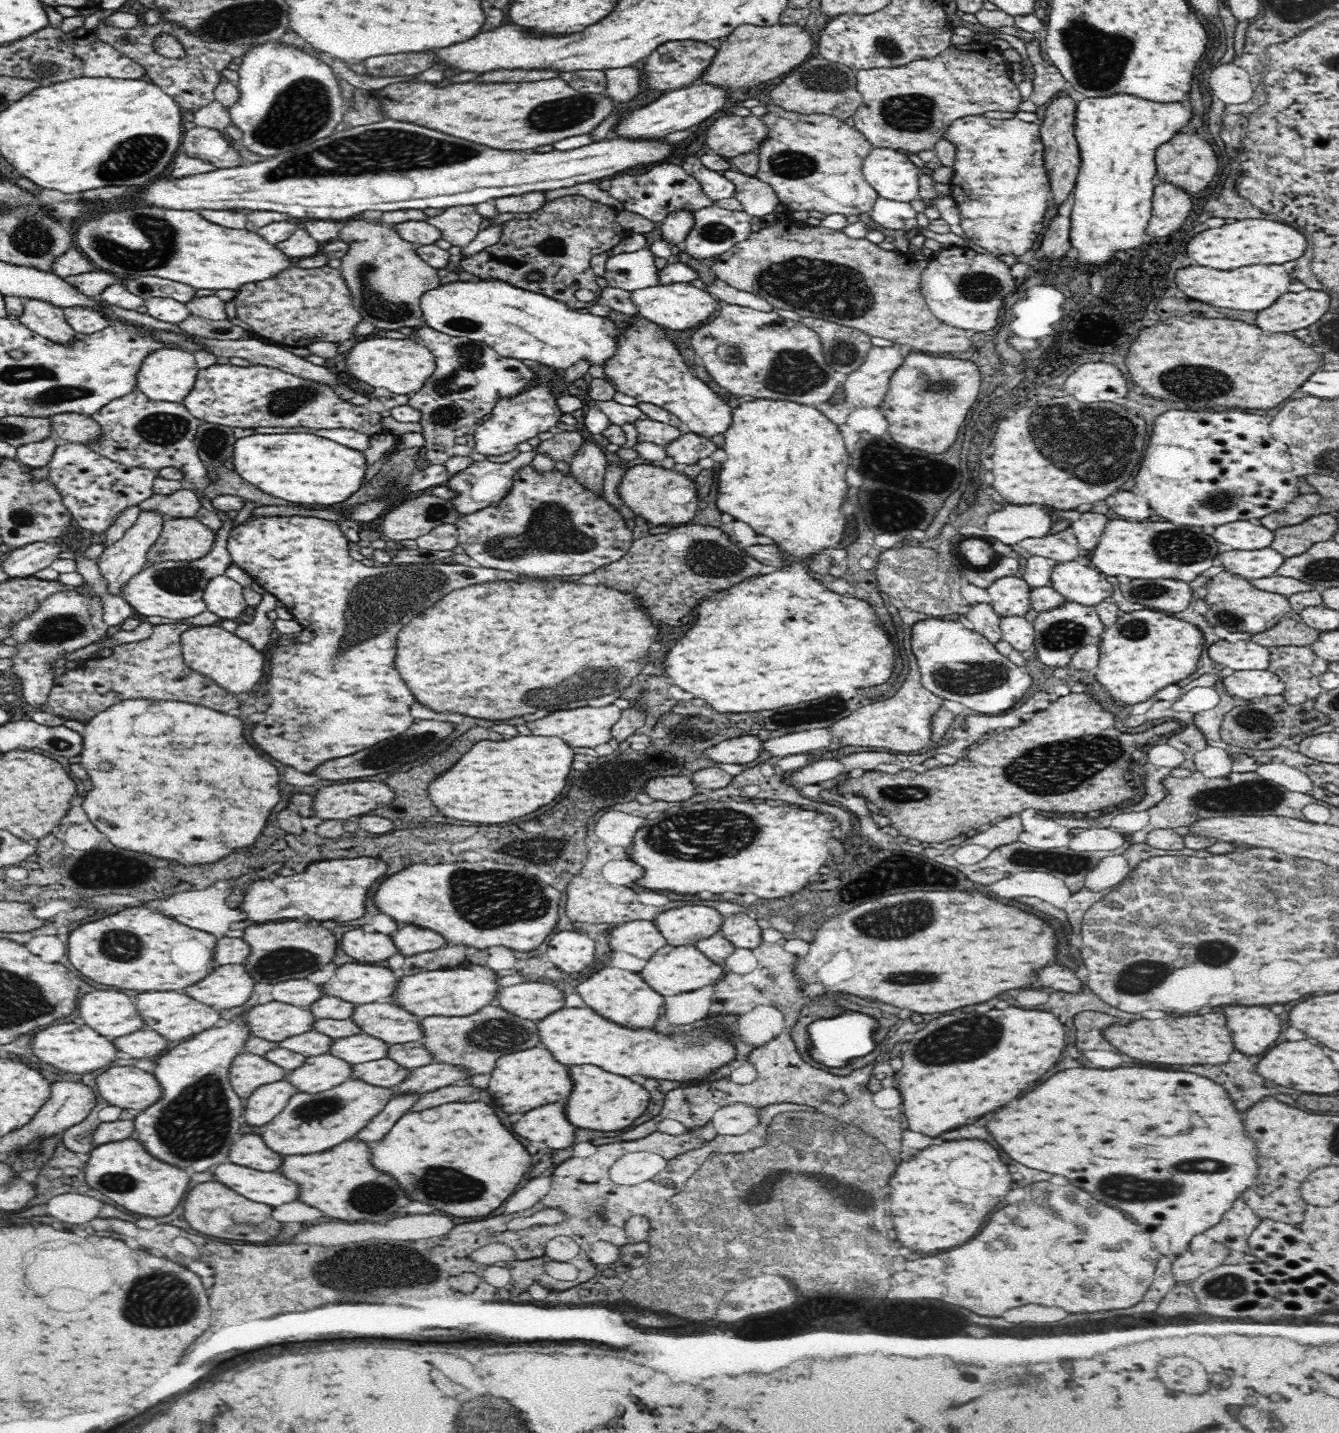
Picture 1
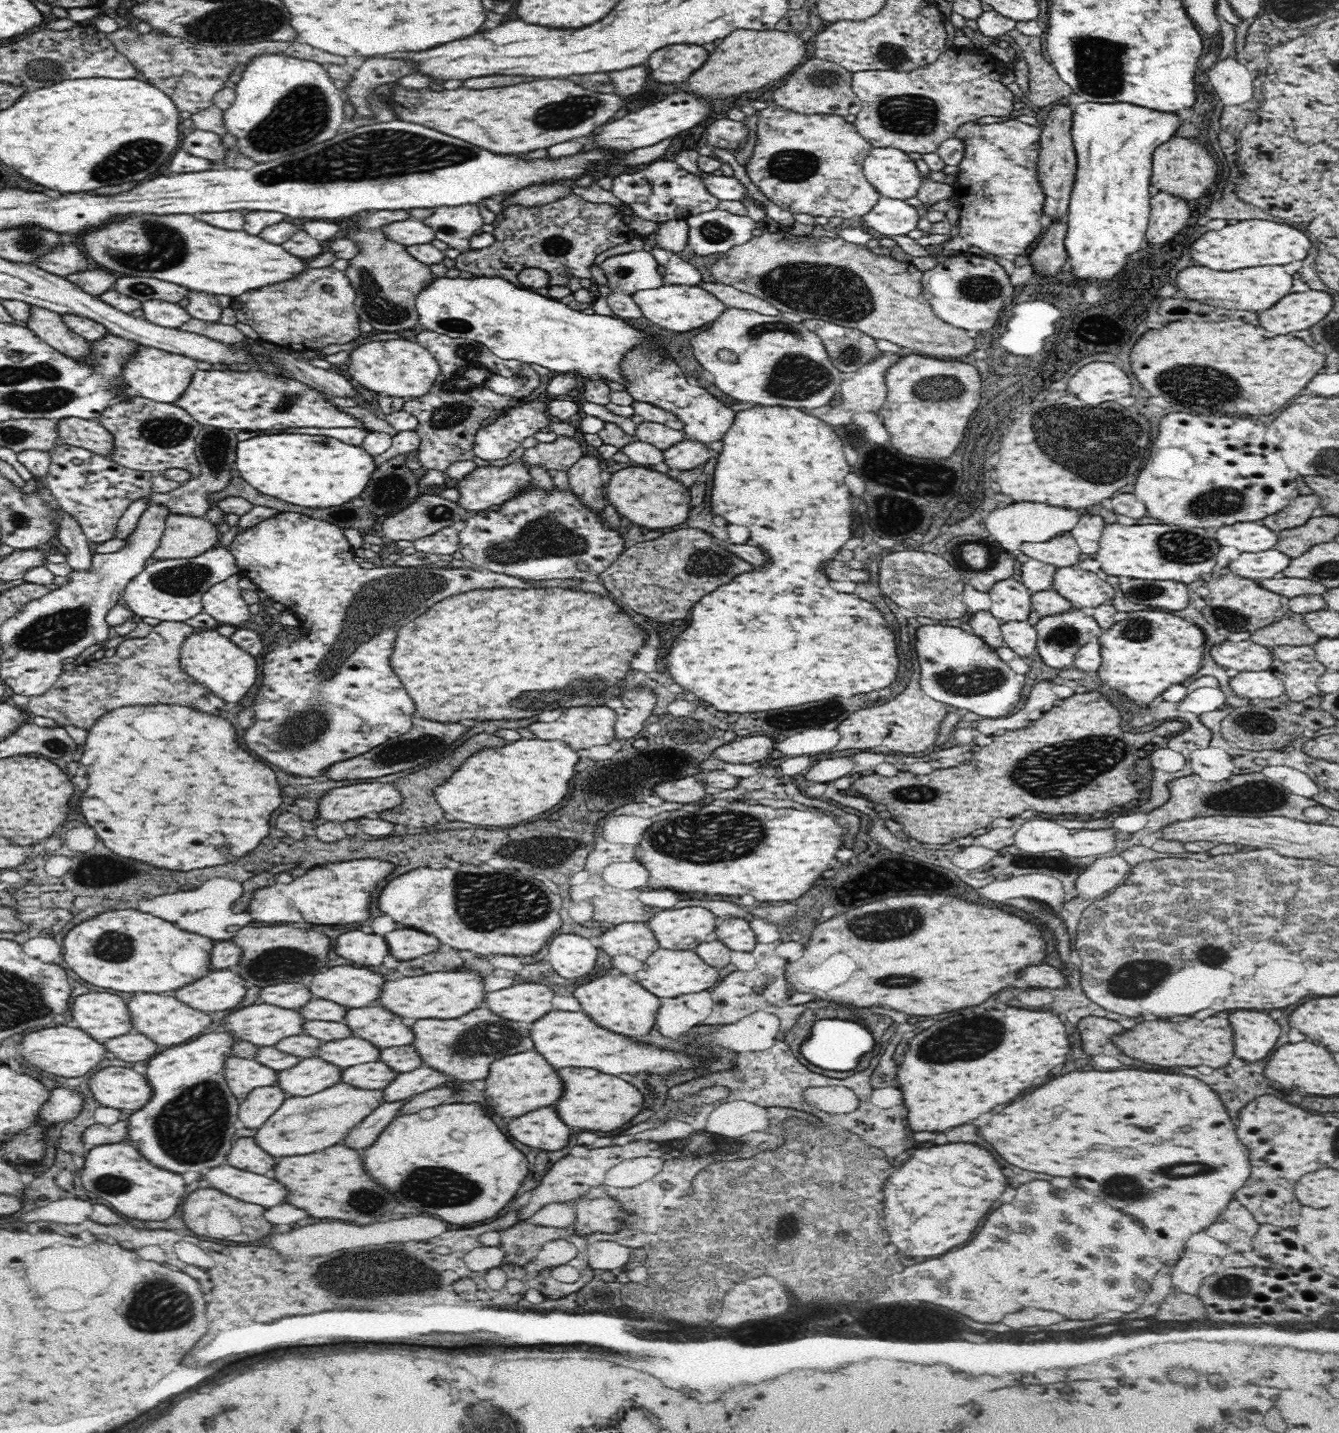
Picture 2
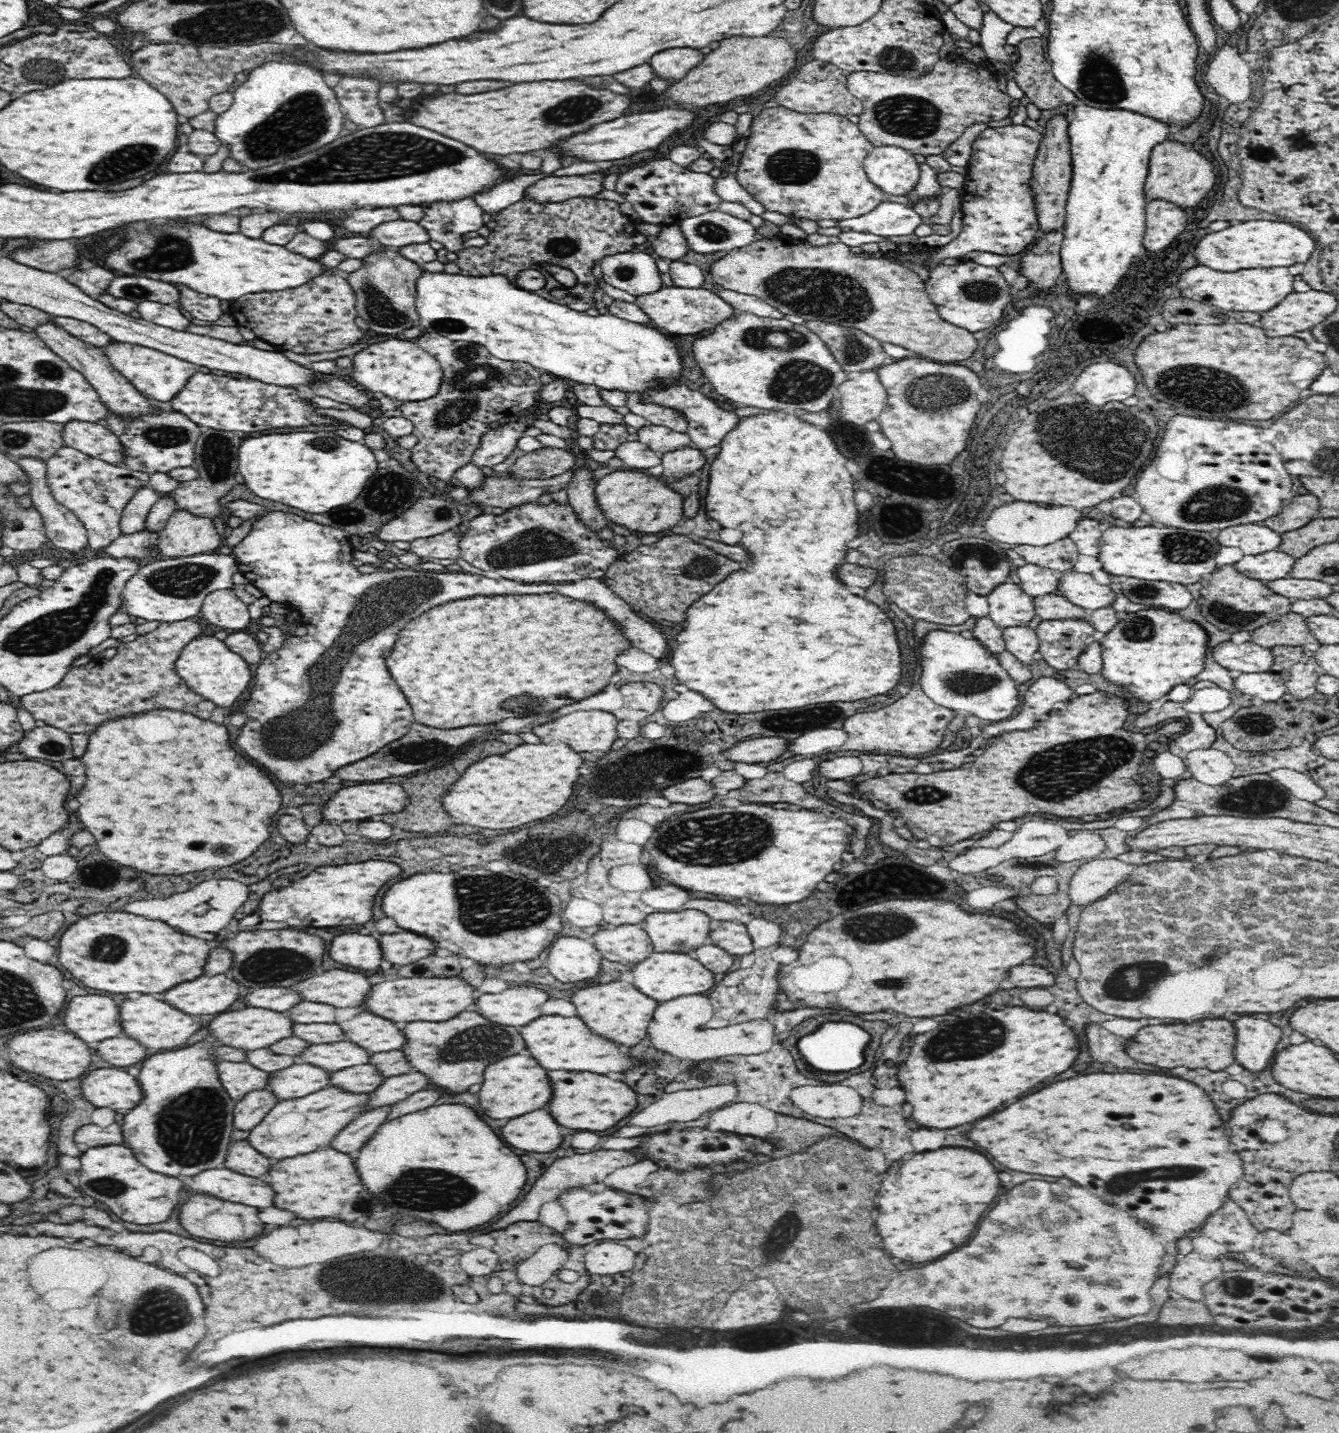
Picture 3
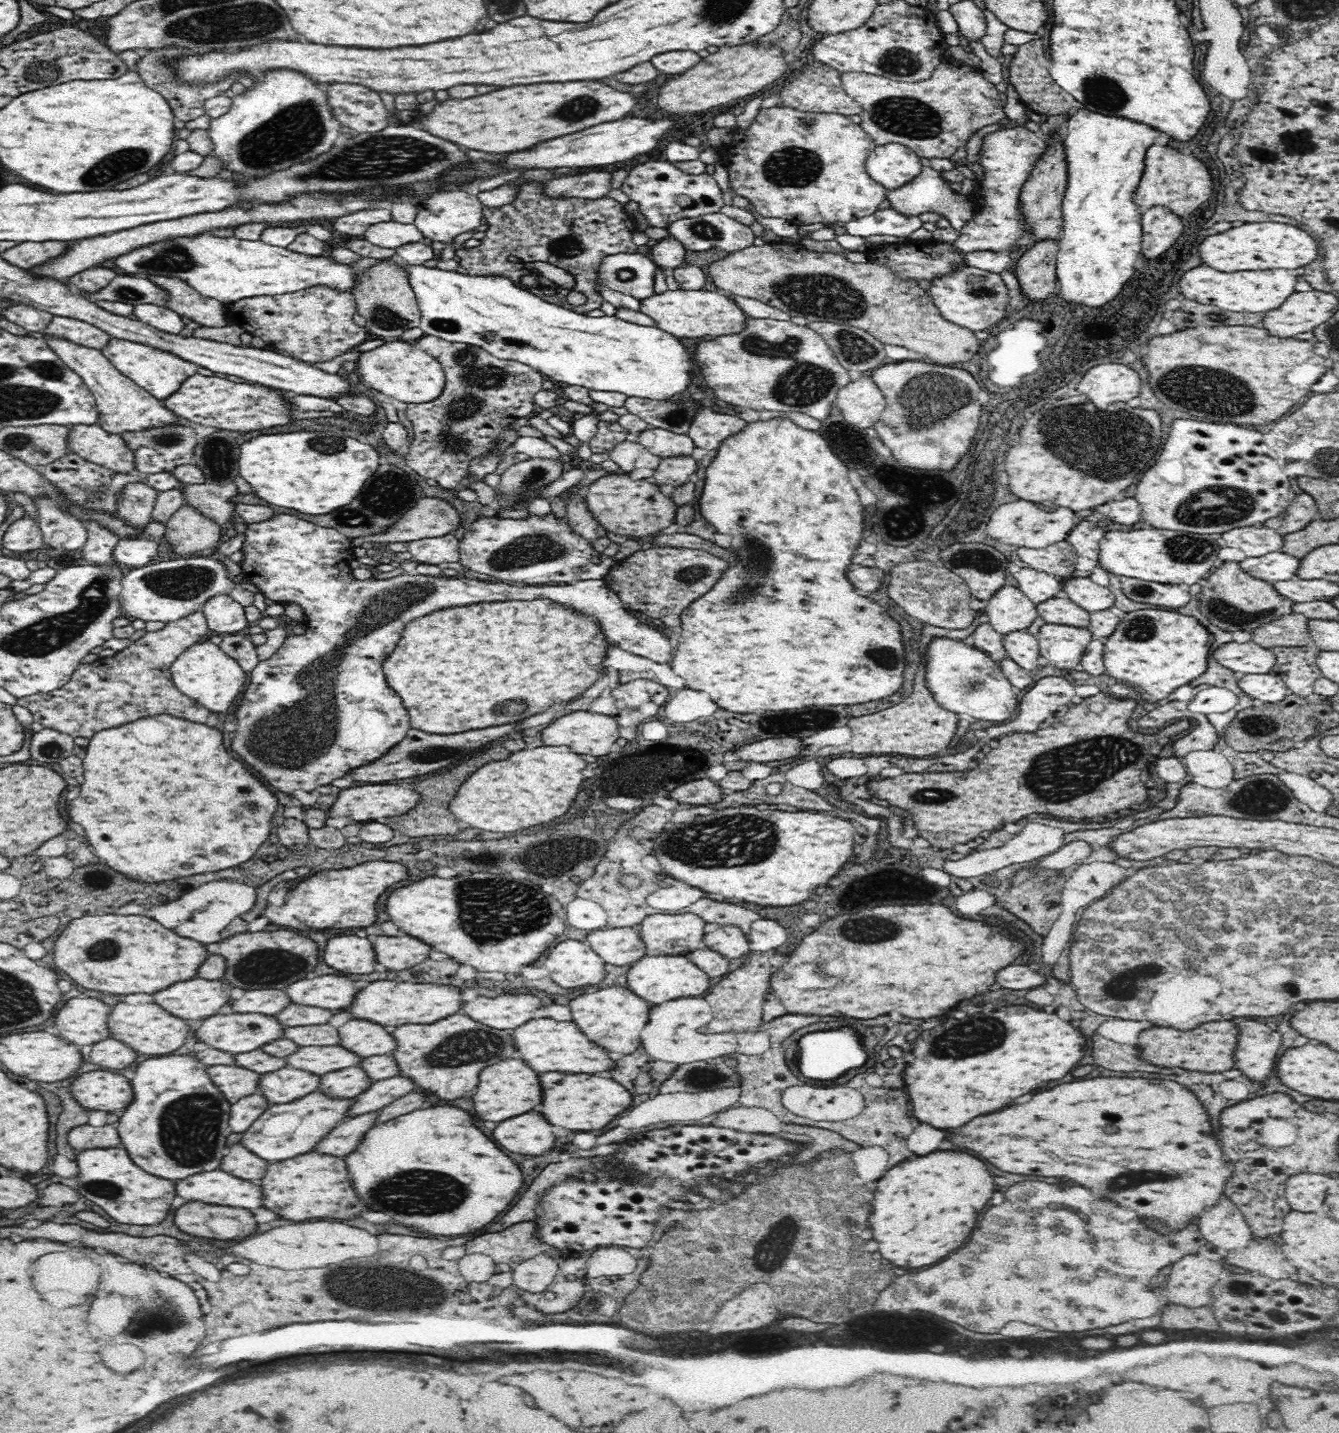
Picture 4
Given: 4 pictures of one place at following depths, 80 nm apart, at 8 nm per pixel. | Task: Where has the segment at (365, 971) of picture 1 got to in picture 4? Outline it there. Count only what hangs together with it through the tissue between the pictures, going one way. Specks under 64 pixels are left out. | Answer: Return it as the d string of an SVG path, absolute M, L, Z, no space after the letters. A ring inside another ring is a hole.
M328 974L312 978L312 980L304 979L288 985L284 991L292 1003L328 1008L328 1010L335 1012L337 1009L349 1007L354 995L360 990L360 988L354 987L354 981L349 977L344 974Z

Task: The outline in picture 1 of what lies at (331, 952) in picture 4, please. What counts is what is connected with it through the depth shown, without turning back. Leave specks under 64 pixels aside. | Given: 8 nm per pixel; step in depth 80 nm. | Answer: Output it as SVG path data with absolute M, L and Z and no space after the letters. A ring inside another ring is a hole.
M362 928L344 933L340 948L345 955L356 959L358 963L372 965L386 961L398 952L390 936L380 932L370 934L370 932L364 932Z

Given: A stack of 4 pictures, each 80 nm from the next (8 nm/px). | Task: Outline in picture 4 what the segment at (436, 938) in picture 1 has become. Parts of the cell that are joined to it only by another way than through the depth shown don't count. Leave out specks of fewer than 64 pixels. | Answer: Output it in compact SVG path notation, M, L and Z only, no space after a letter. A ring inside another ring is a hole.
M404 934L402 936L378 936L374 944L378 963L386 968L387 973L408 969L421 964L429 958L431 948L421 940Z

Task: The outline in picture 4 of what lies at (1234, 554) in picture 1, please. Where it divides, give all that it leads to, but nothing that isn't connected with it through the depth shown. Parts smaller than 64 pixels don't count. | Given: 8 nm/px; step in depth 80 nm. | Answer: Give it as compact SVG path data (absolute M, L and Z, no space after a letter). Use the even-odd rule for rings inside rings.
M1271 552L1258 558L1246 557L1240 563L1240 567L1254 578L1274 584L1278 580L1296 579L1300 559L1284 552Z

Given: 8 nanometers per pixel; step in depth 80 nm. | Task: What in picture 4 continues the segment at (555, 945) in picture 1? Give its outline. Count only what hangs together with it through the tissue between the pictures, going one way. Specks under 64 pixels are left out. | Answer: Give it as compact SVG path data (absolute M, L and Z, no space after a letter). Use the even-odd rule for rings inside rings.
M567 939L545 954L542 962L560 988L584 988L600 984L606 976L605 962L586 942Z

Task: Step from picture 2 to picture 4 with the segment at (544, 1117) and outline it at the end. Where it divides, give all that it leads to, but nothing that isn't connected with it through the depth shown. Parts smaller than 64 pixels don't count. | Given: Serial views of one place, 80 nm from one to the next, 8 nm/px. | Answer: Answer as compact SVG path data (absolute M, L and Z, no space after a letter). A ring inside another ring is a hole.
M526 1112L522 1116L500 1122L492 1134L496 1144L516 1154L540 1156L554 1146L552 1126L542 1114Z

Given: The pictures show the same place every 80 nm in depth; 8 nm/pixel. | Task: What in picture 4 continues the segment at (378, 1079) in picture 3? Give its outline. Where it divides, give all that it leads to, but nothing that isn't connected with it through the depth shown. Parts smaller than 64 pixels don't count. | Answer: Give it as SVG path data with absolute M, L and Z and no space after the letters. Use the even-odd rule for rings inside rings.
M360 1066L327 1072L322 1075L322 1081L319 1091L332 1097L355 1098L374 1084L374 1080Z

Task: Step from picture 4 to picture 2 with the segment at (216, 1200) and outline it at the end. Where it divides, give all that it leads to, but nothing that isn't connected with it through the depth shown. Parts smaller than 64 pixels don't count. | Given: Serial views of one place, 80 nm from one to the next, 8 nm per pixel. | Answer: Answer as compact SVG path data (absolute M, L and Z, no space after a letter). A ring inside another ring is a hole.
M227 1163L209 1168L202 1173L201 1179L228 1196L236 1196L238 1200L248 1200L264 1208L282 1204L286 1196L286 1188L276 1180L252 1174L247 1169L234 1168Z

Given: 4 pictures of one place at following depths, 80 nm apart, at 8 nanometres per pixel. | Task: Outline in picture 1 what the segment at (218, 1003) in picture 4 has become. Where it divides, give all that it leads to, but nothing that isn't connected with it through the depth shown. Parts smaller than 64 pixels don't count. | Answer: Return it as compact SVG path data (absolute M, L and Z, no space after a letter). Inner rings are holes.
M242 962L238 965L216 966L210 976L200 980L200 984L188 986L184 992L221 1011L244 1004L250 998L254 984L255 978Z

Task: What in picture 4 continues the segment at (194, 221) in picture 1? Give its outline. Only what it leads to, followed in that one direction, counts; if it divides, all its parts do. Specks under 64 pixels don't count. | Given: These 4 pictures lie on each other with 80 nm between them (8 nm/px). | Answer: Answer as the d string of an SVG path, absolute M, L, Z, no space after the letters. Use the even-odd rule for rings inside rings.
M208 232L197 233L196 238L176 238L158 242L144 248L130 249L114 258L116 268L126 275L147 277L167 276L184 280L202 296L233 303L252 296L276 296L298 292L316 284L331 288L350 290L356 284L355 270L350 265L339 264L324 256L304 256L286 248L268 246L260 240L238 240L238 238L216 238Z

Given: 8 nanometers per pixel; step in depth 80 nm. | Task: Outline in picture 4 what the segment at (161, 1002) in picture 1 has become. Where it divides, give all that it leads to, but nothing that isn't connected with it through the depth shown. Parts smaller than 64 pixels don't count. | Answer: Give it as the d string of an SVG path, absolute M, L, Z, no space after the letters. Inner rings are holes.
M128 1001L119 1002L112 1006L110 1022L111 1038L119 1040L135 1050L139 1056L162 1056L174 1052L184 1044L184 1038L190 1032L188 1021L172 1016L159 1004L145 1003L130 1005Z

